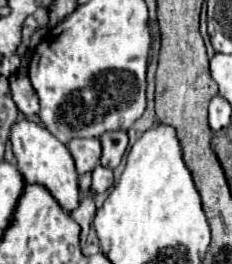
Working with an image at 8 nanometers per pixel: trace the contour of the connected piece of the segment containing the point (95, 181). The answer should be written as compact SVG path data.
M98 165L92 171L92 191L94 193L104 193L112 187L112 169Z

